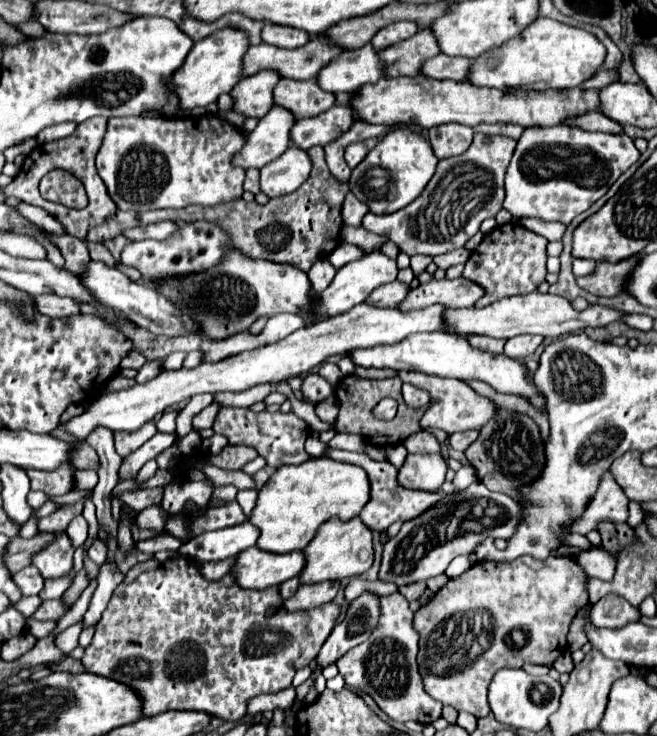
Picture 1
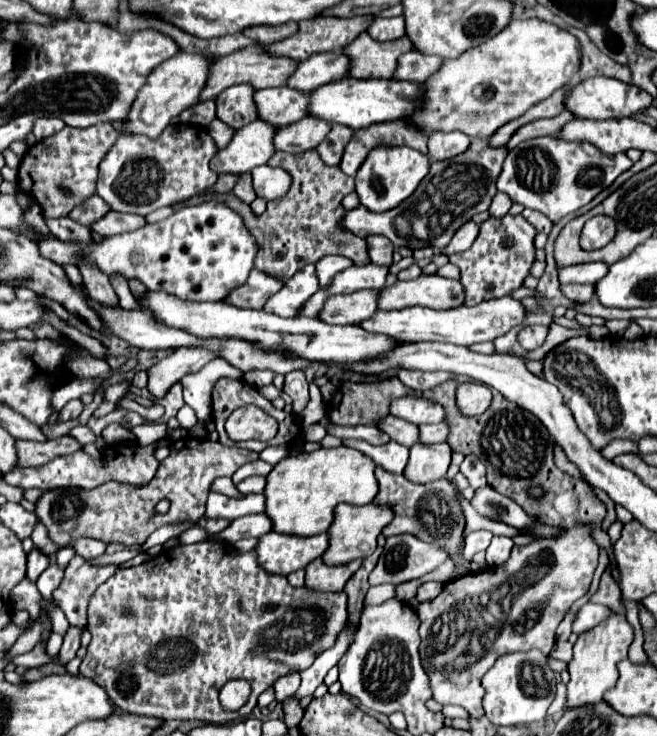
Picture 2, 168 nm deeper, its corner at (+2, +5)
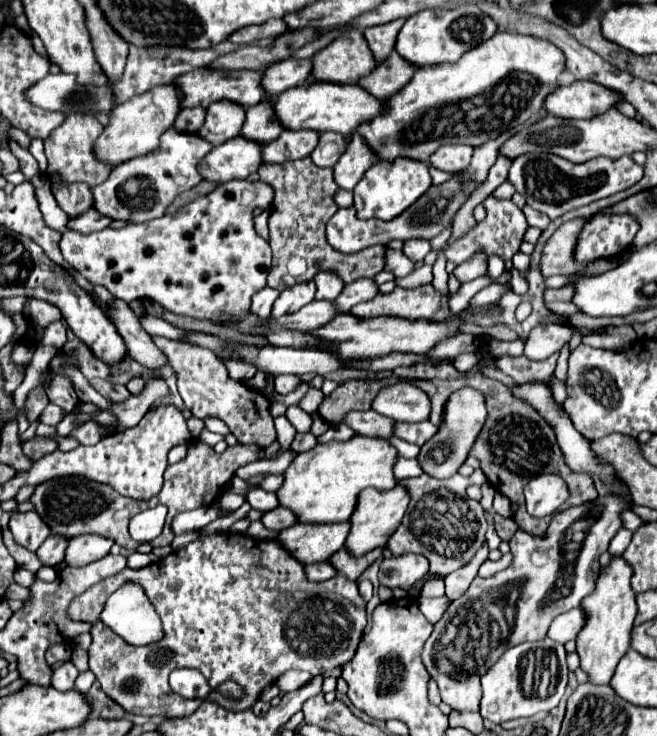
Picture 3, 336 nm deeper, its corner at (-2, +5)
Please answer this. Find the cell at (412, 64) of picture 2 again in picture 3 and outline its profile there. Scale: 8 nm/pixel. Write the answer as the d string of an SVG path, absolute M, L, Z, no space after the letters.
M393 51L383 65L379 65L371 75L363 77L359 85L373 93L379 99L387 99L393 93L399 93L415 75L417 67L411 67L411 63L403 63L399 59L399 53Z

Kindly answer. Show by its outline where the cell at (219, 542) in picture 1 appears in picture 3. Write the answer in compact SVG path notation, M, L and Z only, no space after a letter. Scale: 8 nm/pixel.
M277 507L277 509L271 509L267 513L263 513L261 517L261 523L269 529L269 531L283 531L287 527L291 527L293 523L297 523L295 515L291 515L291 511L287 511L285 507Z

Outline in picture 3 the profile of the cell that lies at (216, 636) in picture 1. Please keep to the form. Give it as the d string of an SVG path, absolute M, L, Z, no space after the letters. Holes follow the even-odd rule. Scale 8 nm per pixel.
M215 533L215 535L199 535L193 543L183 547L181 551L169 553L165 559L159 559L141 569L125 567L119 575L111 575L101 583L89 587L83 595L79 595L71 607L69 617L91 623L93 643L89 647L89 669L95 673L103 691L117 701L125 711L137 715L159 715L159 717L187 717L195 709L199 709L205 701L219 703L229 711L247 711L253 709L261 691L275 683L277 677L289 669L307 671L311 675L327 673L329 669L347 663L361 641L363 627L367 625L365 617L365 601L357 591L357 583L337 575L335 579L311 583L305 577L303 563L293 559L279 541L275 539L253 539L245 533ZM123 583L137 583L145 589L145 595L153 603L157 615L163 621L163 639L151 643L147 647L127 645L127 641L115 635L107 625L99 623L99 615L103 611L103 603L109 599L113 591L117 591ZM173 669L197 669L207 679L209 691L207 699L185 699L171 691L169 673ZM223 681L235 681L243 685L245 695L239 701L223 697L217 687Z

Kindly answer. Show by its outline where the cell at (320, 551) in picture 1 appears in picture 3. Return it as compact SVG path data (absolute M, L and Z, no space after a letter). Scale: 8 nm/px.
M393 487L391 491L377 491L377 489L367 489L359 493L355 511L349 519L351 531L347 535L345 549L351 551L351 555L365 555L377 547L385 547L387 539L395 533L395 529L401 525L401 519L405 515L405 509L409 505L409 495L403 487Z

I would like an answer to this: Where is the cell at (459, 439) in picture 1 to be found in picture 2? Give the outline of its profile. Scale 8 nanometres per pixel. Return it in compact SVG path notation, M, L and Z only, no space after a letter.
M419 425L419 441L421 443L441 443L447 437L447 425Z

